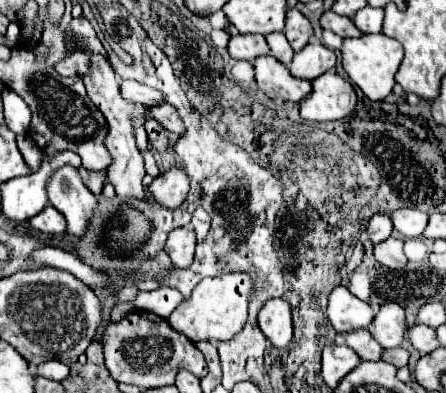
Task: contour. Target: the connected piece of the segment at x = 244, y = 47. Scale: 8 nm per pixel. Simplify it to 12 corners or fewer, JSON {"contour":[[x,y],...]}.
{"contour":[[232,35],[232,59],[254,61],[268,53],[264,35]]}

